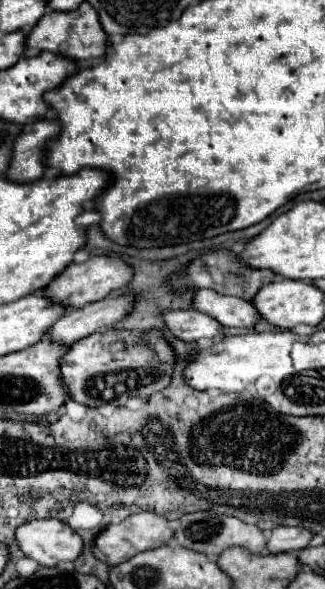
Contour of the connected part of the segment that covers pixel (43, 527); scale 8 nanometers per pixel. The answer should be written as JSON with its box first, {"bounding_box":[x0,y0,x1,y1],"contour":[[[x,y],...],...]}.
{"bounding_box":[17,519,83,567],"contour":[[[33,519],[17,529],[21,551],[43,567],[63,561],[77,561],[83,553],[83,539],[59,519]]]}

